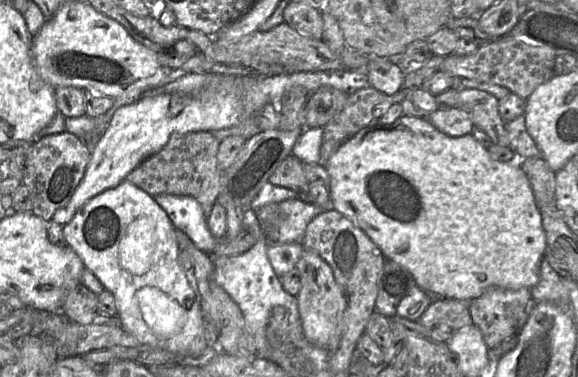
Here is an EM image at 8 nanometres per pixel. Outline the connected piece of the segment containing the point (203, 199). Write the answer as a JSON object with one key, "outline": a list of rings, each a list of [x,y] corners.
{"outline":[[[199,131],[175,135],[164,148],[129,173],[126,180],[152,196],[192,196],[201,204],[207,220],[221,192],[221,170],[217,159],[219,146],[220,141],[212,132]]]}

